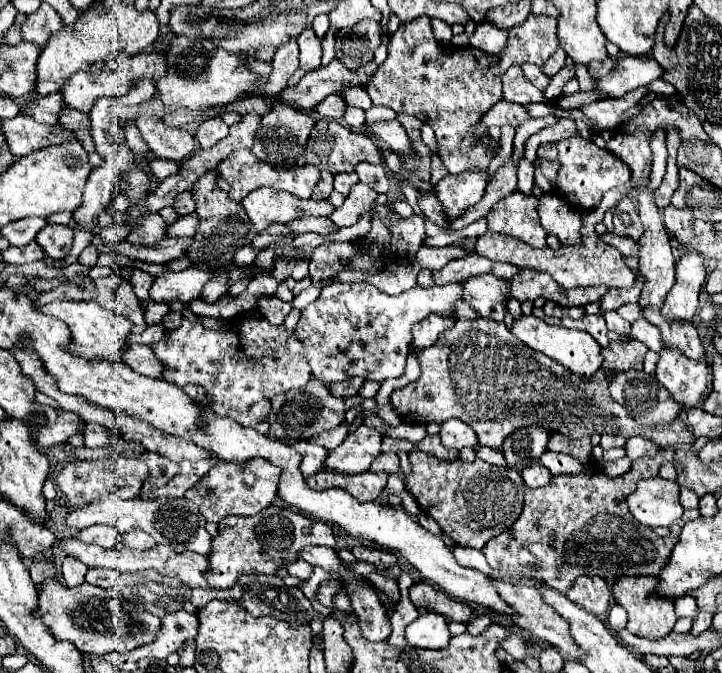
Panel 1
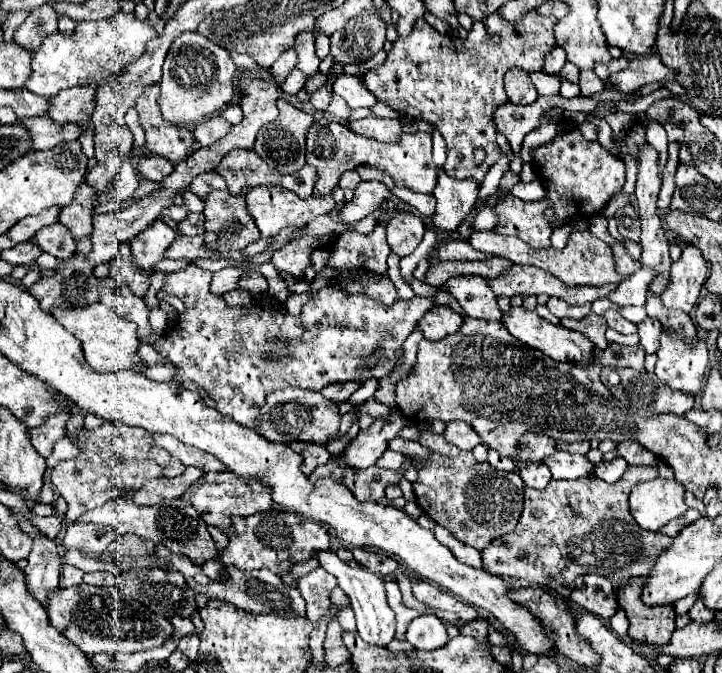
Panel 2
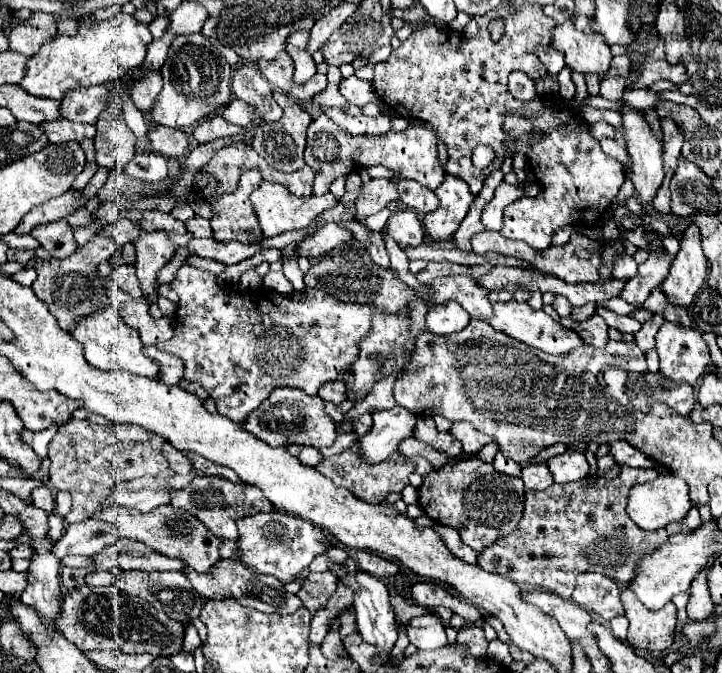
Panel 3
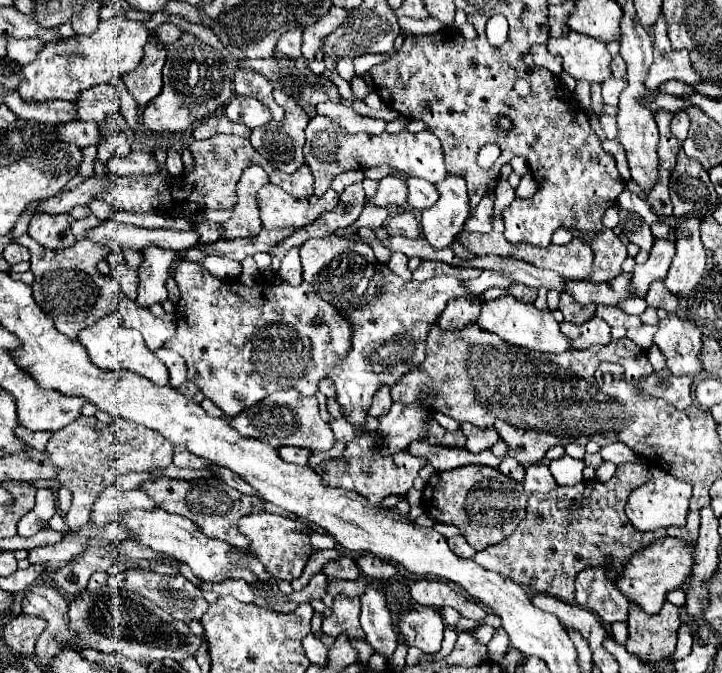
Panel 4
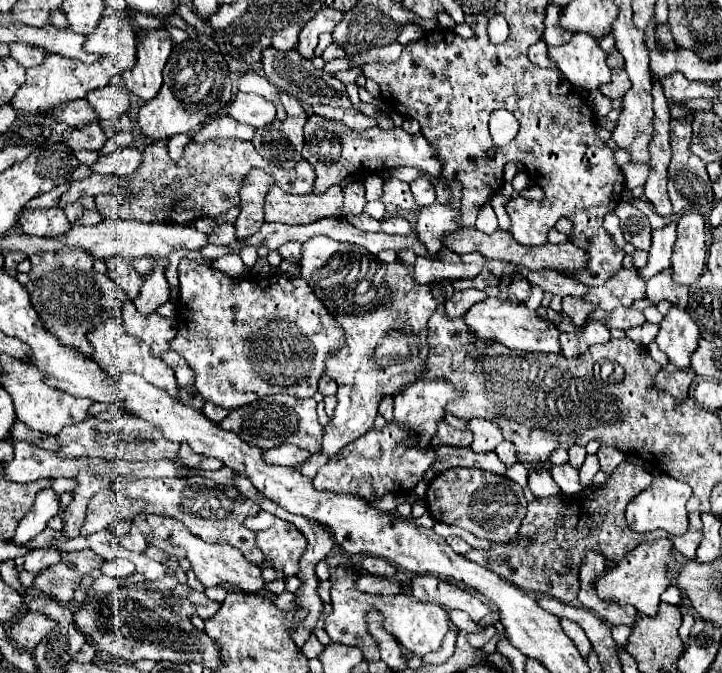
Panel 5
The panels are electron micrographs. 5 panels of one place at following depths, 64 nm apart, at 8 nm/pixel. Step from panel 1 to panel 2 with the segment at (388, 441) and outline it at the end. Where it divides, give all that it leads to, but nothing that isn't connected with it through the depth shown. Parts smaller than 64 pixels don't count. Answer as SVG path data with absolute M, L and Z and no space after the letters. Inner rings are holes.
M396 438L396 440L390 440L388 442L388 448L394 450L394 452L400 452L400 454L406 454L406 456L412 456L412 454L418 454L418 456L428 456L430 452L424 450L418 442L408 442L408 440L402 440L402 438Z

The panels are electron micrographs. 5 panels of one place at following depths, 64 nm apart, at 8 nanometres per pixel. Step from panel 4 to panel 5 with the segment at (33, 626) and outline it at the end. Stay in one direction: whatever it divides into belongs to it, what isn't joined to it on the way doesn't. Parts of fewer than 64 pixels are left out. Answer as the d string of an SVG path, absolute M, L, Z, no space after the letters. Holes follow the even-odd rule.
M26 612L20 620L16 620L16 624L10 626L8 630L8 638L14 646L32 652L36 648L36 644L56 626L54 620L46 618L40 612Z

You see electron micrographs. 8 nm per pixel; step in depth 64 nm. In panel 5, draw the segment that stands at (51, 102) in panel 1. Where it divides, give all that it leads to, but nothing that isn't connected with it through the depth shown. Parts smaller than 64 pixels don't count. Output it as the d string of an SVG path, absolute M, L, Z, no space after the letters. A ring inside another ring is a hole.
M110 84L88 92L84 98L88 100L88 104L92 104L92 110L96 112L98 120L114 118L114 116L126 112L126 108L132 100L128 90L120 90L118 86L110 86Z

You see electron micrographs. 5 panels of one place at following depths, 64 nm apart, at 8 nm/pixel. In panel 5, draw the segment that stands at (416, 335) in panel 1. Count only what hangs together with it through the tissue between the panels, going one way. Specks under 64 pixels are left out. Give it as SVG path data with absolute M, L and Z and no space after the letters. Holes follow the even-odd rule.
M460 290L444 304L446 316L448 318L462 318L464 312L468 312L468 308L472 308L472 304L478 304L484 298L486 298L486 294L480 290Z

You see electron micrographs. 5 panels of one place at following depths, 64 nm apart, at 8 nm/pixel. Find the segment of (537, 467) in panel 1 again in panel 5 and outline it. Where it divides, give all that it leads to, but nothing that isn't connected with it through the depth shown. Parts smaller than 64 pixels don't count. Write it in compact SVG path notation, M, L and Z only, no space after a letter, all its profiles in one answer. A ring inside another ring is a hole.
M536 468L536 470L530 470L528 474L528 488L534 496L538 498L544 498L544 496L554 496L560 492L558 484L552 480L550 472L546 468Z

